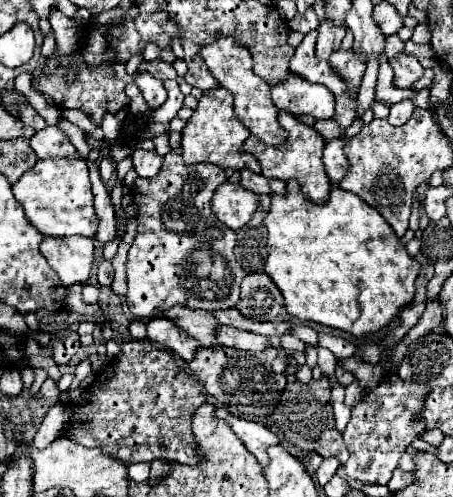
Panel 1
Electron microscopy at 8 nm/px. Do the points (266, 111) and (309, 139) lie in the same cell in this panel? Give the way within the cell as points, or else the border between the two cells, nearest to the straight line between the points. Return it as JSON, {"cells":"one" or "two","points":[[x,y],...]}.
{"cells":"two","points":[[250,135],[258,137],[262,142],[270,146],[279,146],[286,143],[288,141],[288,133],[279,123],[279,110]]}

